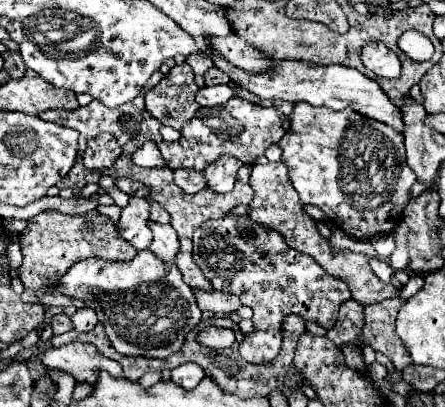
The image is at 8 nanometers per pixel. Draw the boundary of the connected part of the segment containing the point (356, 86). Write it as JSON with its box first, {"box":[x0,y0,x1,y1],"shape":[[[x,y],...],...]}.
{"box":[211,56,403,132],"shape":[[[211,56],[217,64],[219,70],[227,72],[229,78],[249,90],[251,94],[267,100],[289,100],[293,104],[297,102],[307,102],[311,106],[329,106],[331,110],[341,110],[351,106],[357,114],[379,120],[399,132],[403,132],[403,120],[401,120],[401,110],[389,102],[389,98],[383,94],[381,86],[363,76],[355,68],[331,64],[331,66],[319,66],[319,64],[307,64],[307,62],[287,62],[287,60],[275,60],[275,70],[271,74],[245,74],[243,70],[237,70],[231,66],[227,60],[219,56]]]}

